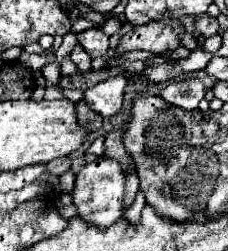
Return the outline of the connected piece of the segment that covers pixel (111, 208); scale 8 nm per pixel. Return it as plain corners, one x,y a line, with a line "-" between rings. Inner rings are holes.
100,156
94,162
80,168
72,190
72,202
78,212
78,218
82,218
86,224
92,224
100,230
112,226
122,214
122,198
124,198
124,174
116,160

